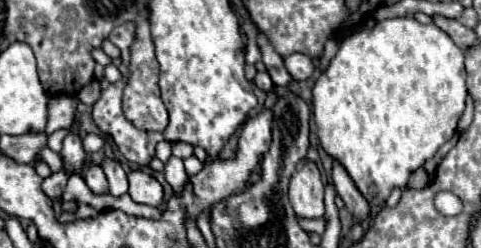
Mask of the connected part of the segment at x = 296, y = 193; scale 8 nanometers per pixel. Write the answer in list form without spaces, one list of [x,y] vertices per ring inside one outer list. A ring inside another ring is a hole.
[[[304,164],[290,180],[290,204],[300,218],[324,216],[324,184],[316,164]]]

